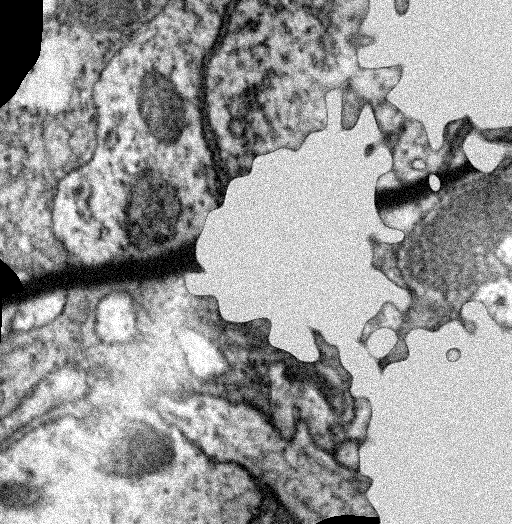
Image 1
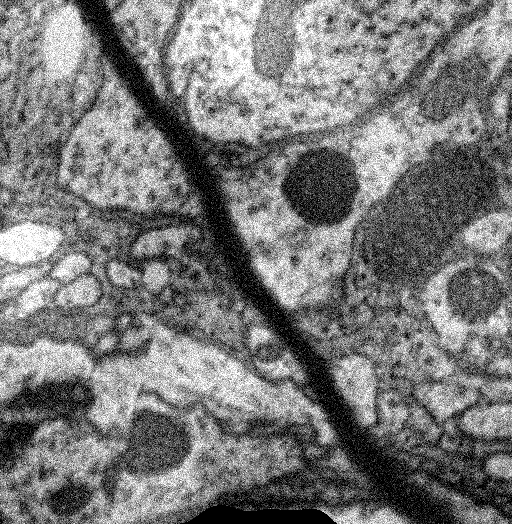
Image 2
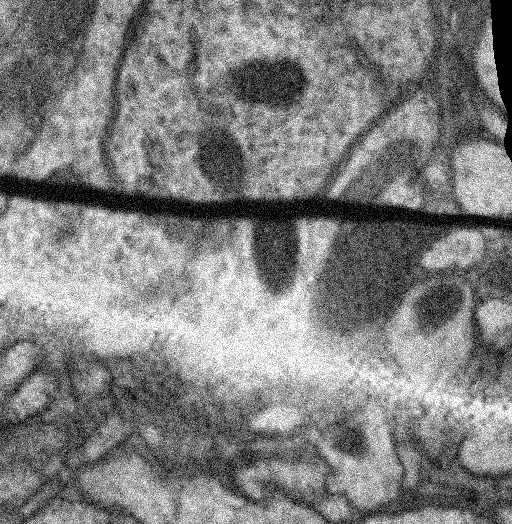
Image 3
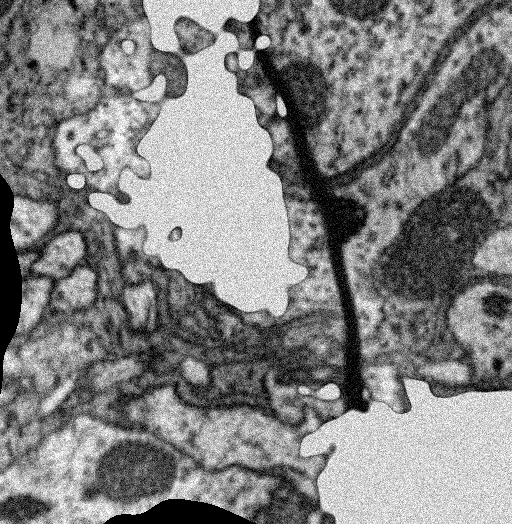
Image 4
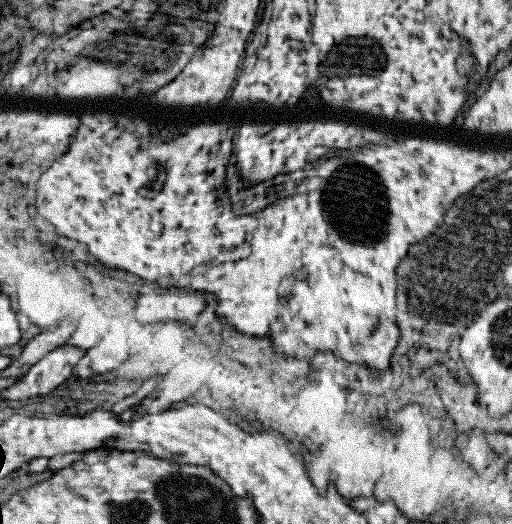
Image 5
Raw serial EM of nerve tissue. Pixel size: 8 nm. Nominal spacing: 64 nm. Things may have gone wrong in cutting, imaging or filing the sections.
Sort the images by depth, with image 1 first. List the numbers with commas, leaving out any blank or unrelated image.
1, 4, 3, 5, 2

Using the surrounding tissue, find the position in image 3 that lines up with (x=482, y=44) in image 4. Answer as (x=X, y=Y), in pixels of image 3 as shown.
(x=400, y=134)

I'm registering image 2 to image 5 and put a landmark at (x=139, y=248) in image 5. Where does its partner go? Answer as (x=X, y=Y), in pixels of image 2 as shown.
(x=136, y=185)

